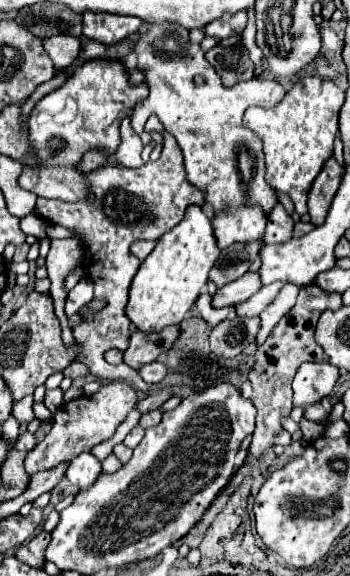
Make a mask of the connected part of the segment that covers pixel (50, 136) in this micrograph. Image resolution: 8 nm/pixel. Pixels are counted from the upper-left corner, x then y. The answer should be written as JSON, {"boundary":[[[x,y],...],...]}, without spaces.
{"boundary":[[[89,60],[83,64],[73,66],[69,78],[61,84],[61,88],[45,94],[37,102],[37,106],[29,114],[29,140],[37,154],[37,166],[29,168],[23,166],[23,174],[19,176],[21,188],[43,196],[43,198],[55,198],[63,202],[77,202],[83,200],[89,192],[89,186],[85,186],[85,174],[75,170],[75,164],[81,160],[81,156],[91,148],[105,148],[109,152],[115,152],[119,148],[119,124],[125,116],[131,116],[133,106],[141,102],[147,96],[147,88],[143,84],[131,86],[129,84],[129,70],[115,60]]]}

